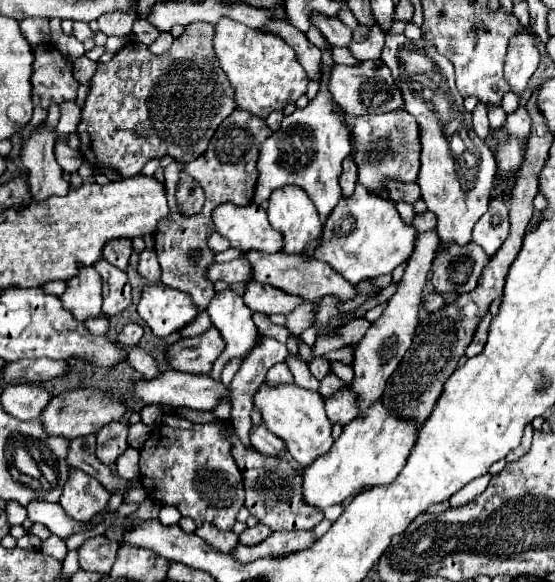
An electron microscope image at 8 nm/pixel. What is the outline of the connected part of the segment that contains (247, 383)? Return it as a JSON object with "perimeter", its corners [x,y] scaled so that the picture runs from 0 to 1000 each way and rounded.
{"perimeter":[[[474,581],[467,595],[445,612],[445,619],[434,625],[431,639],[423,643],[416,656],[416,725],[434,756],[449,763],[449,735],[452,735],[452,701],[456,701],[456,680],[477,656],[477,643],[488,629],[514,622],[517,615],[517,595],[499,588],[495,581]]]}

